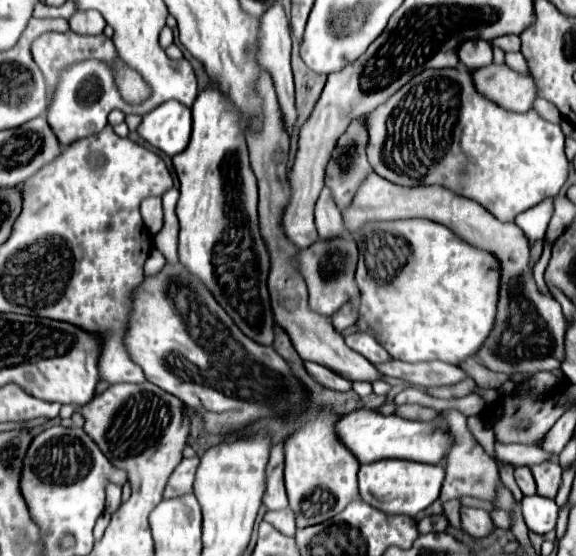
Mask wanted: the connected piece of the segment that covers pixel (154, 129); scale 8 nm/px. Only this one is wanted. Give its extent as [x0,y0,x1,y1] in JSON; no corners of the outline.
[136,101,192,155]

